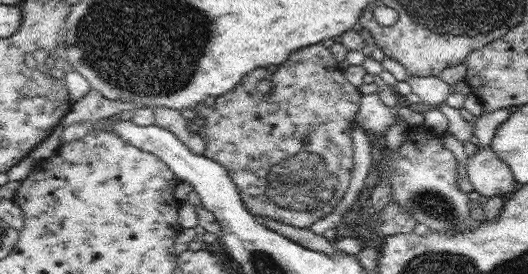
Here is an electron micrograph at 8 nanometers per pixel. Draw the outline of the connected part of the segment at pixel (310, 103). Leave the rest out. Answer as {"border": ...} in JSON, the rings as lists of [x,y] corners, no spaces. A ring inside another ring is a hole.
{"border":[[[317,43],[294,51],[284,63],[276,67],[253,69],[240,80],[240,83],[237,83],[234,89],[231,89],[228,93],[219,95],[215,99],[213,107],[204,103],[198,104],[194,107],[198,117],[197,120],[200,123],[199,129],[196,131],[206,142],[206,149],[203,153],[204,157],[214,160],[214,162],[217,162],[226,169],[228,176],[230,176],[232,182],[235,183],[239,190],[242,202],[252,215],[261,216],[262,218],[272,218],[274,221],[280,221],[280,223],[292,227],[310,228],[312,224],[317,222],[320,218],[326,217],[326,215],[332,213],[348,190],[354,169],[352,157],[352,131],[355,125],[356,114],[359,112],[360,102],[361,92],[359,88],[346,79],[344,65],[334,60],[330,48],[324,47],[322,43]],[[261,79],[266,79],[266,81],[270,81],[271,83],[271,91],[267,94],[260,94],[258,89],[256,89],[256,85],[260,83]]]}

